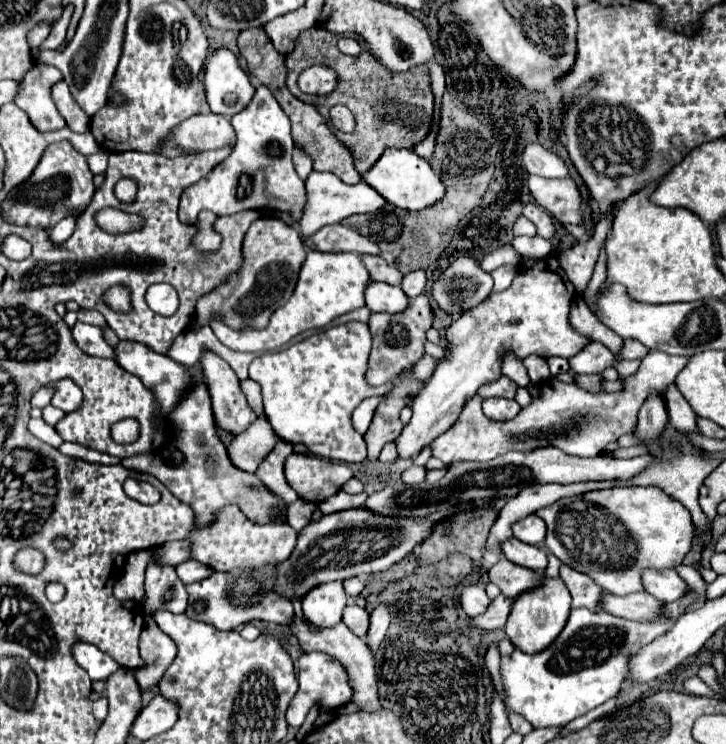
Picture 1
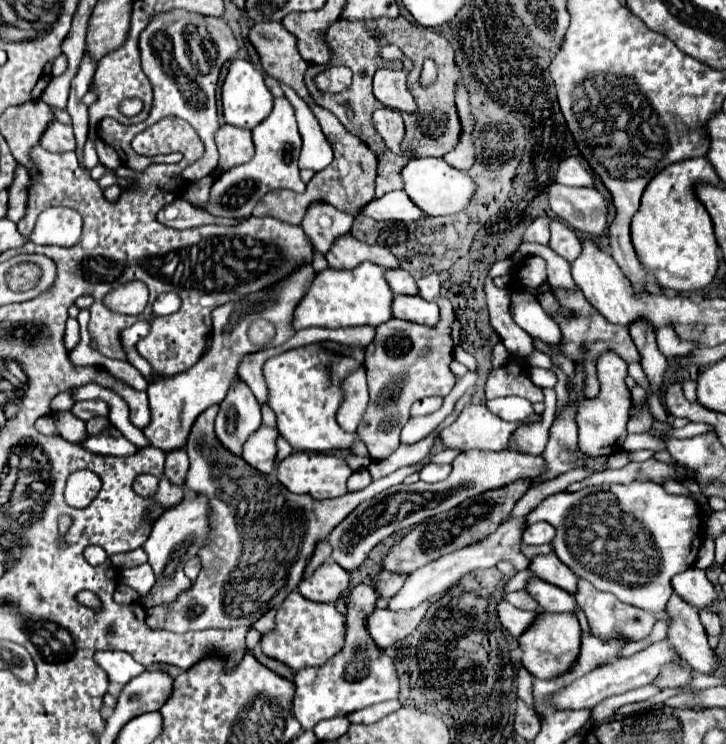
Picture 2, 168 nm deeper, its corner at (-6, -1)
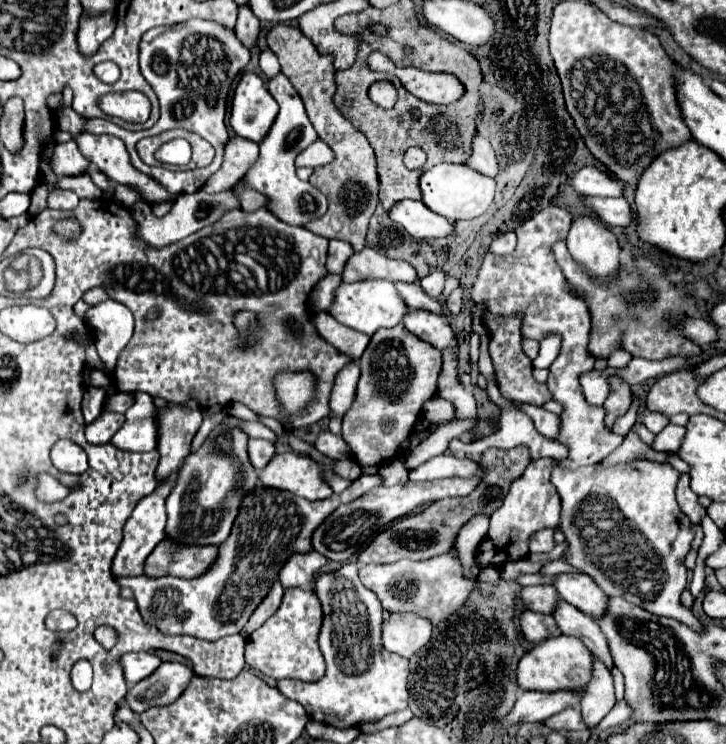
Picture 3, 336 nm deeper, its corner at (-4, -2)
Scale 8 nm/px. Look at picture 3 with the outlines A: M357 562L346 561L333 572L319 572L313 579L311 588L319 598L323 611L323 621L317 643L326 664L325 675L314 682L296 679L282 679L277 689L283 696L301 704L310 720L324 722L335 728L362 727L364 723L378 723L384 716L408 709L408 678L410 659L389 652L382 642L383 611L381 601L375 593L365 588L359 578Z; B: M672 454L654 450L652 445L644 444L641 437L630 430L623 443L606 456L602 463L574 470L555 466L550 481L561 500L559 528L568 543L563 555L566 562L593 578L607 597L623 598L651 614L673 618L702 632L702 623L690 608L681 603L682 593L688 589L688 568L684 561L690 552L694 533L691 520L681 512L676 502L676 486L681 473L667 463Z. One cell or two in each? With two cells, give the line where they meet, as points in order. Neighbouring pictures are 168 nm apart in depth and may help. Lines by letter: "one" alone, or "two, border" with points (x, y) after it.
A: one
B: two, border (602, 463), (611, 464), (627, 460), (655, 460), (666, 463)

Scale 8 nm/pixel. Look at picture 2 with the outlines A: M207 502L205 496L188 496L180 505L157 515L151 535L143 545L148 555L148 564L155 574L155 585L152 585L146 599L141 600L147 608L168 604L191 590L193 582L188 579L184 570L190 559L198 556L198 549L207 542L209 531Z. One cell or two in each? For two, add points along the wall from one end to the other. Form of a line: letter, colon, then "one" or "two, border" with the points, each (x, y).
A: one

